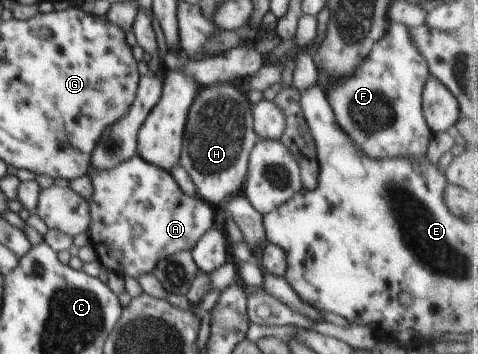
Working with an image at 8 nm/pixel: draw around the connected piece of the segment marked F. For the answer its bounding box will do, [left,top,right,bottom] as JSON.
[326,21,432,160]

